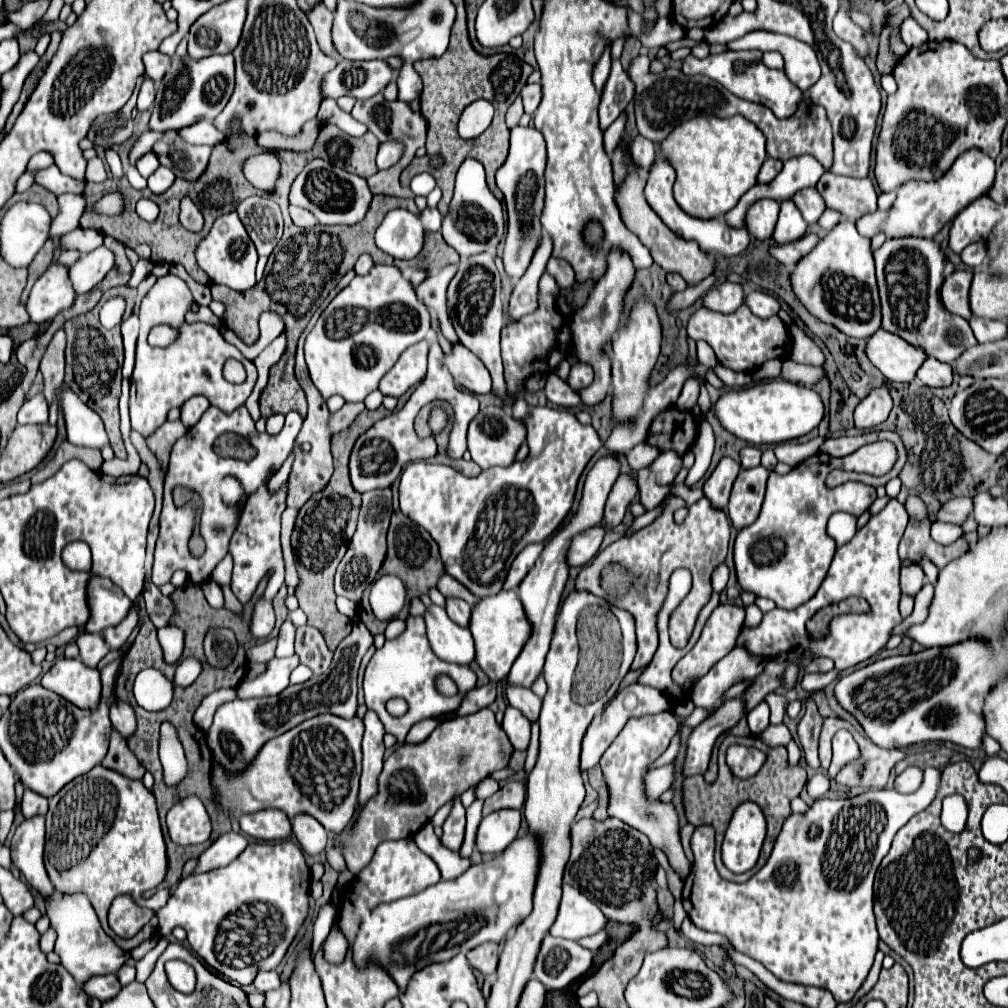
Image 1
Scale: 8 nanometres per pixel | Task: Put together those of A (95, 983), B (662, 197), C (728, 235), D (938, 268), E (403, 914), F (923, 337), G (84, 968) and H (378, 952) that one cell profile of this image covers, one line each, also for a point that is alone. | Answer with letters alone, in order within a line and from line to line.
A
B C
D F
E H
G

